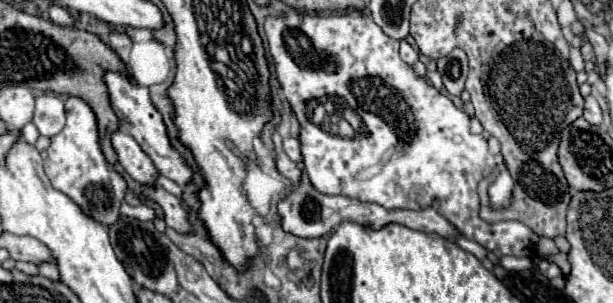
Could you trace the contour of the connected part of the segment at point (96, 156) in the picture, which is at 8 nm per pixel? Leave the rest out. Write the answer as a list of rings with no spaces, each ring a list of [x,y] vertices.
[[[69,98],[65,102],[65,112],[65,128],[51,138],[51,146],[47,150],[49,156],[45,160],[45,174],[51,180],[51,186],[69,196],[83,210],[83,214],[109,228],[121,218],[121,204],[125,200],[127,182],[119,172],[113,170],[101,152],[97,116],[91,106],[81,98]]]

